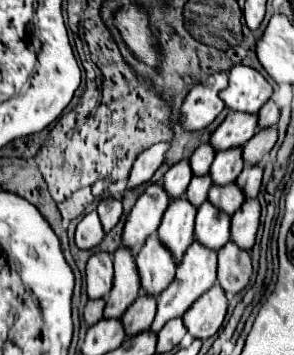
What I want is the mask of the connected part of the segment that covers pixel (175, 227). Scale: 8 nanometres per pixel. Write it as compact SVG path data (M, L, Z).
M180 199L168 205L158 227L158 239L176 263L182 261L184 251L194 243L194 215L196 207L190 207L188 199Z

